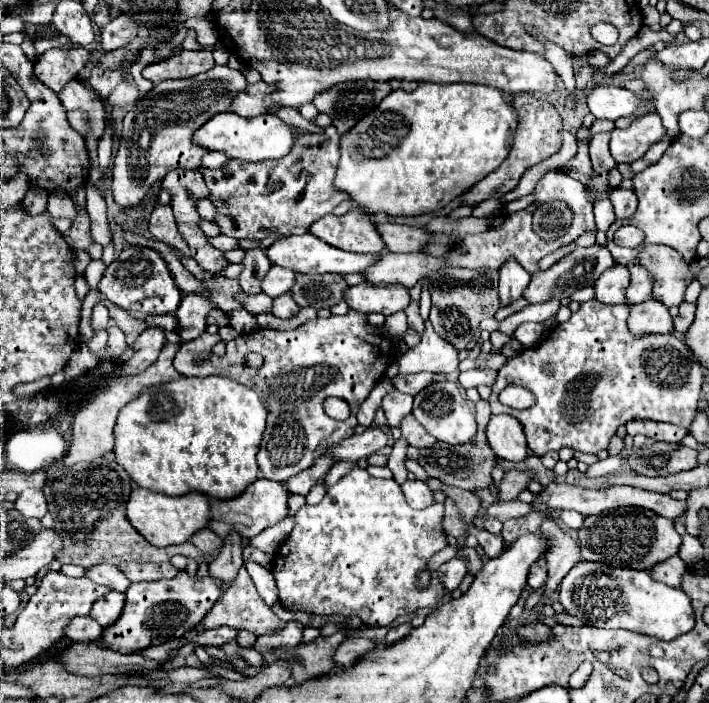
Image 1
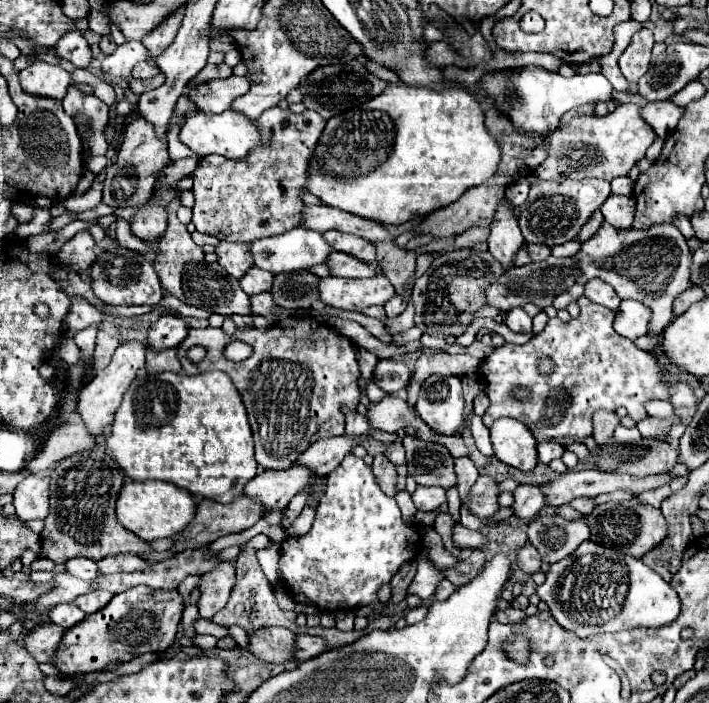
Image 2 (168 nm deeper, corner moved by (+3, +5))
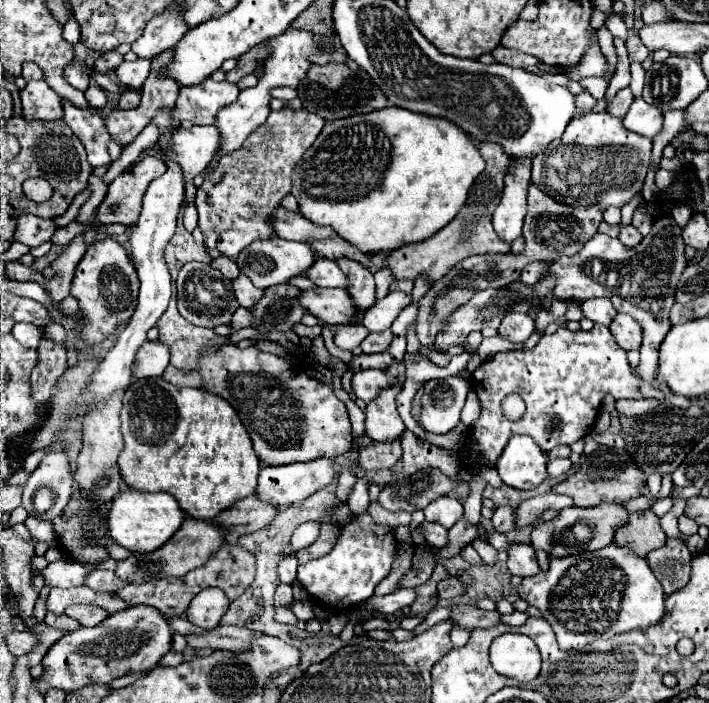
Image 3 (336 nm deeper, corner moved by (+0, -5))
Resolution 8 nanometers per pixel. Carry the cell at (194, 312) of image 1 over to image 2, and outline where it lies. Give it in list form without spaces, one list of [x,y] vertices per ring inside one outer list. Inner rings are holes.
[[[167,313],[167,315],[161,315],[155,325],[151,325],[147,343],[155,351],[179,347],[179,343],[183,341],[183,337],[187,333],[189,333],[189,325],[187,325],[185,317],[181,317],[177,313]]]

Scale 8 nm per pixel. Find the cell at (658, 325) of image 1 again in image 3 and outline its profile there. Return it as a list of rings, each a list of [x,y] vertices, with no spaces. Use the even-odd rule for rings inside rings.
[[[616,315],[616,319],[610,325],[610,333],[614,335],[616,343],[624,349],[624,351],[632,351],[638,349],[642,343],[642,329],[640,325],[630,317],[630,315]]]

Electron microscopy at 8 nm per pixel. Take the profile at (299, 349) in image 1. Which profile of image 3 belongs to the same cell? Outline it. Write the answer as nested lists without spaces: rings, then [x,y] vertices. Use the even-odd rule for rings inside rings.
[[[224,345],[200,359],[200,375],[208,391],[214,391],[214,395],[220,395],[236,409],[254,443],[254,451],[264,465],[288,465],[318,457],[334,459],[352,447],[352,429],[344,403],[334,395],[332,385],[308,377],[302,365],[294,367],[272,353],[258,351],[256,347],[238,349],[236,345]]]

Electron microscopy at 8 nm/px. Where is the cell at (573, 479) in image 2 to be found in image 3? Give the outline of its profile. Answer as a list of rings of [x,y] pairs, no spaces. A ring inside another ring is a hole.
[[[546,493],[546,495],[538,495],[538,497],[532,497],[528,501],[522,501],[518,507],[516,507],[516,529],[524,529],[532,523],[536,523],[538,515],[546,509],[564,509],[564,507],[572,507],[572,499],[570,497],[564,497],[564,495],[554,495],[554,493]]]

